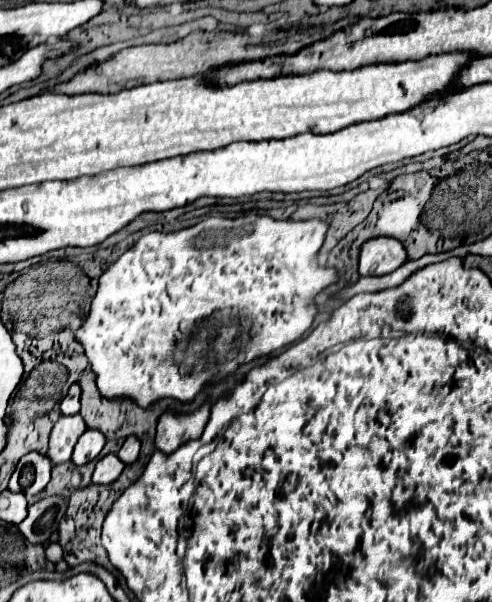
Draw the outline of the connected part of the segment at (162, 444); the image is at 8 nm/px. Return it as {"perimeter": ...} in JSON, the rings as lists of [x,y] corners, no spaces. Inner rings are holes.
{"perimeter":[[[202,405],[198,411],[190,415],[172,415],[164,413],[158,419],[158,431],[156,431],[156,449],[170,455],[184,443],[192,439],[200,439],[206,423],[210,417],[210,405]]]}

